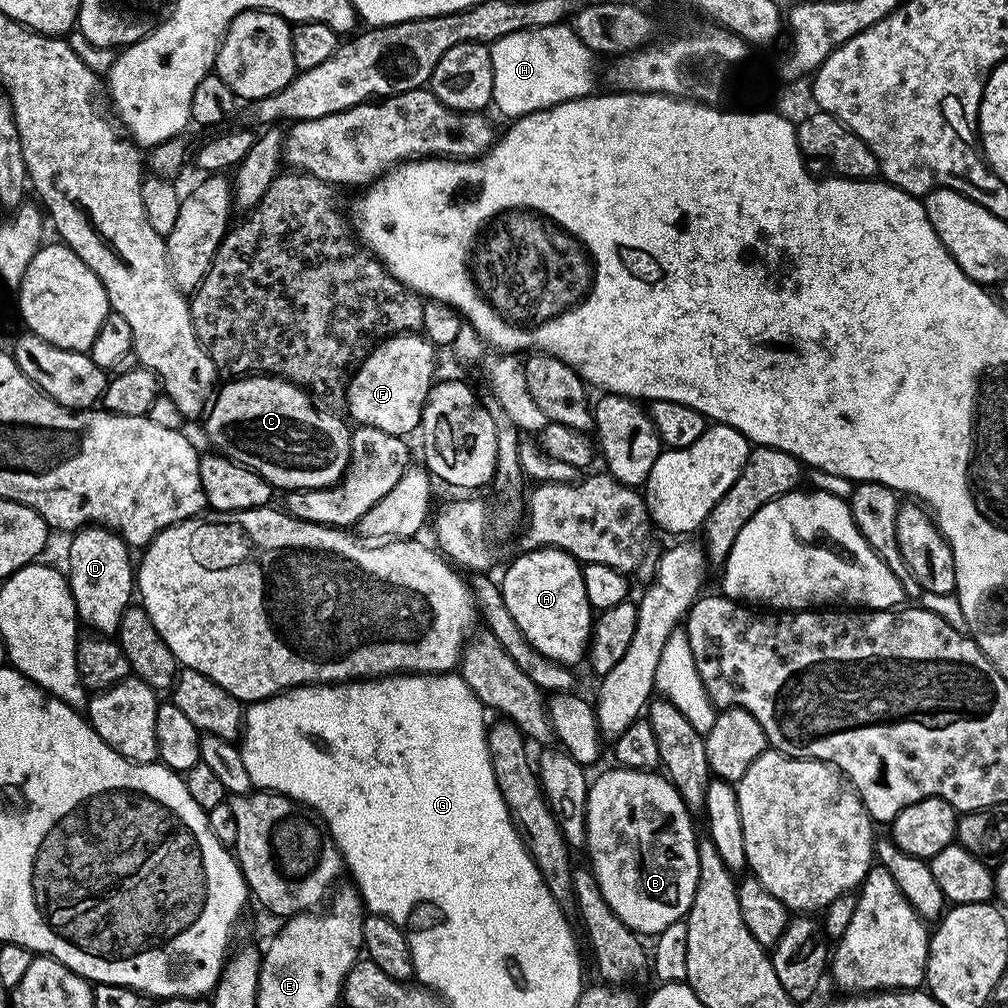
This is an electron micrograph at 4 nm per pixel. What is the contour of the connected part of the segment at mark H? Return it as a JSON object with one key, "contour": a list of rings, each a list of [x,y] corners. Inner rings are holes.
{"contour":[[[567,23],[508,34],[490,47],[494,86],[492,101],[508,118],[519,118],[566,101],[591,95],[594,54]]]}

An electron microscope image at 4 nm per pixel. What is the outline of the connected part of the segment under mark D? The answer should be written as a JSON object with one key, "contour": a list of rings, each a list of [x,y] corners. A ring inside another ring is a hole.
{"contour":[[[85,526],[71,537],[68,544],[68,568],[66,577],[76,603],[79,623],[87,626],[93,632],[115,634],[120,629],[122,614],[134,600],[134,556],[130,546],[110,528]]]}

